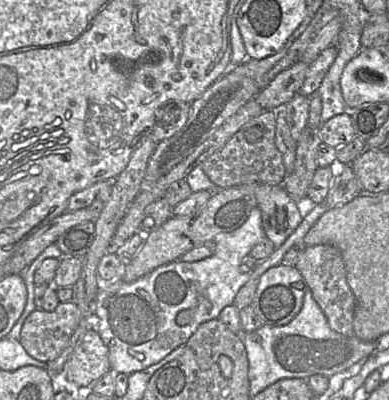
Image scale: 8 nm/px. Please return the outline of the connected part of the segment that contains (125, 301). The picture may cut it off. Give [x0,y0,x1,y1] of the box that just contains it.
[95,203,328,375]

